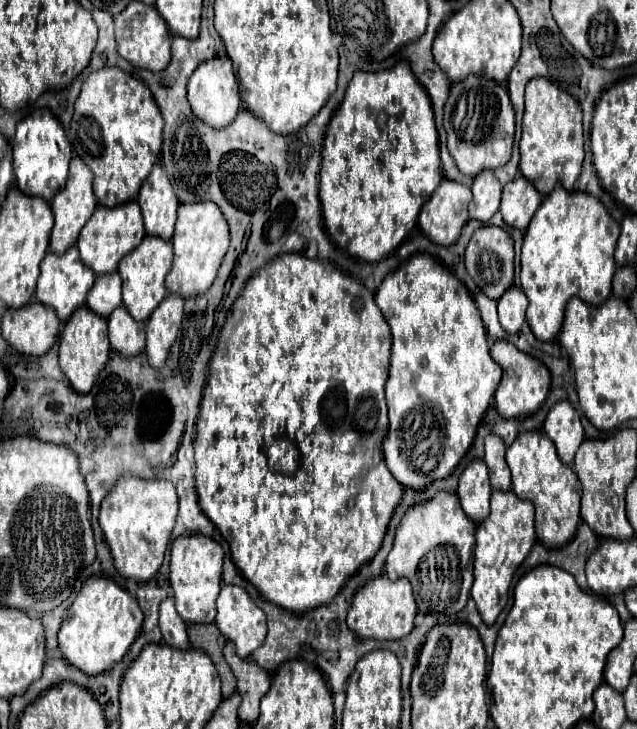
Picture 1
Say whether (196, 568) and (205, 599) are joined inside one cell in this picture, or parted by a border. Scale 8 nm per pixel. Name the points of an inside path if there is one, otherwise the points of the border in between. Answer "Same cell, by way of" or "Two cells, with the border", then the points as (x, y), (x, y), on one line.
Same cell, by way of (201, 584)

